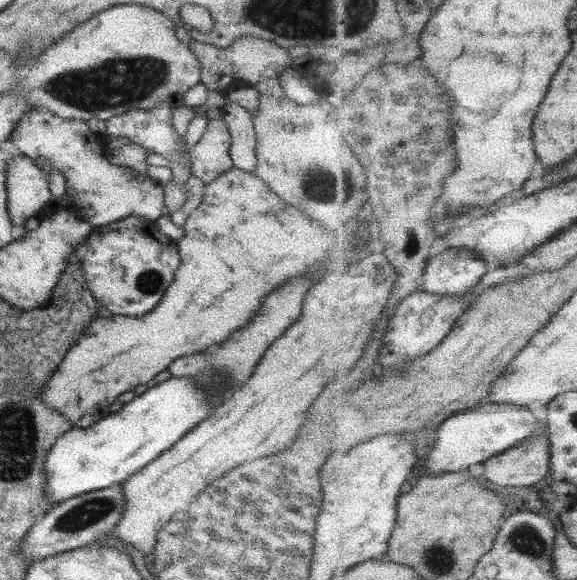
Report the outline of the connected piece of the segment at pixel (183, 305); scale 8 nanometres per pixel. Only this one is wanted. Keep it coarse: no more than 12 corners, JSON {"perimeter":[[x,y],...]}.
{"perimeter":[[251,172],[203,186],[145,315],[96,316],[39,399],[87,428],[264,297],[360,257]]}

